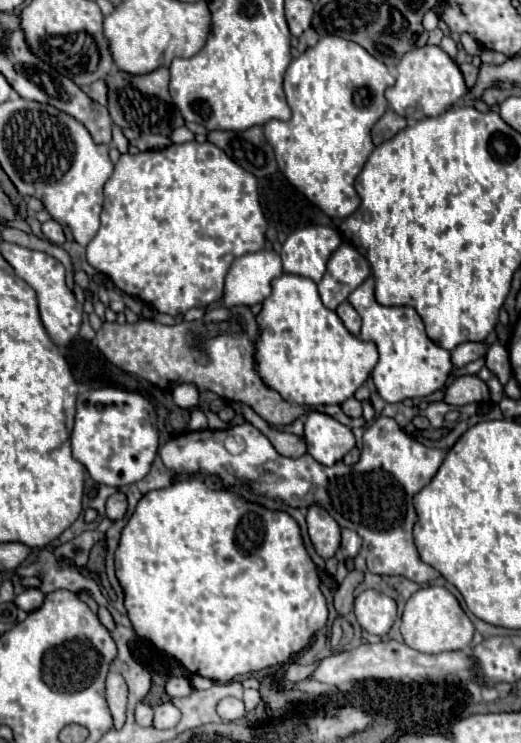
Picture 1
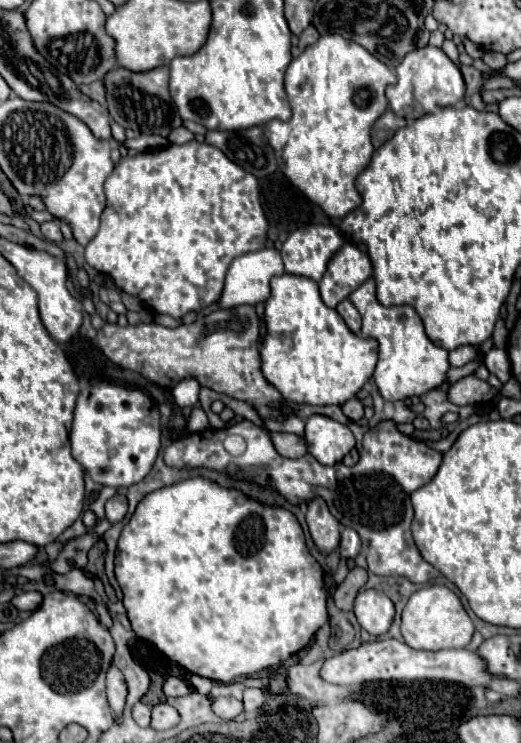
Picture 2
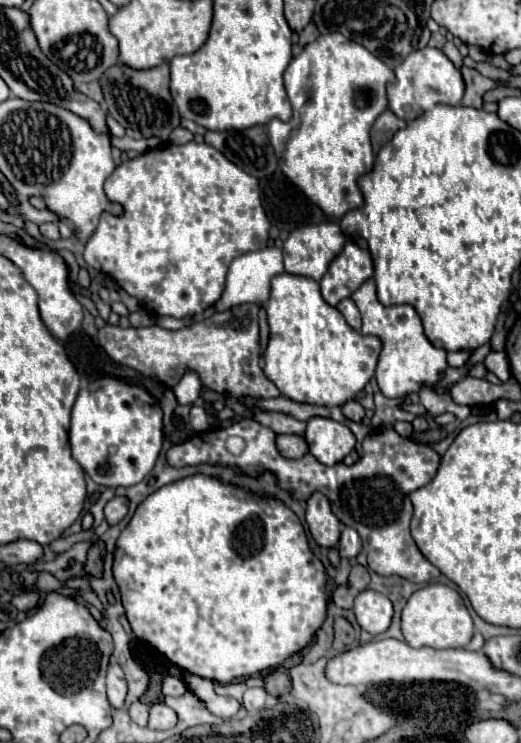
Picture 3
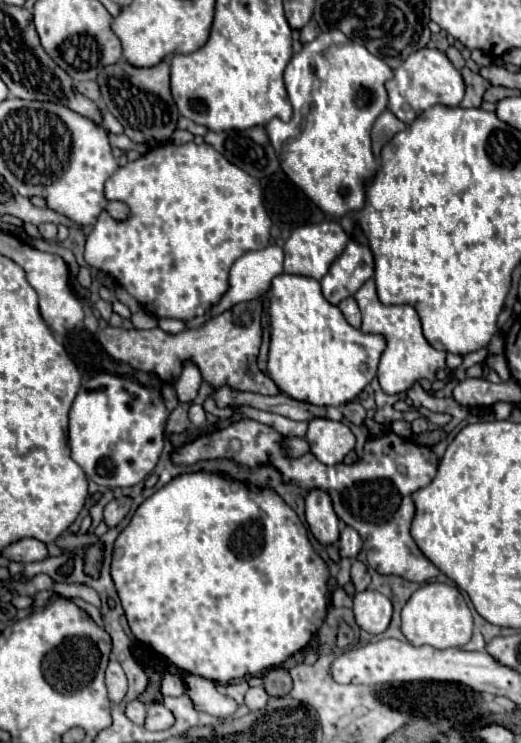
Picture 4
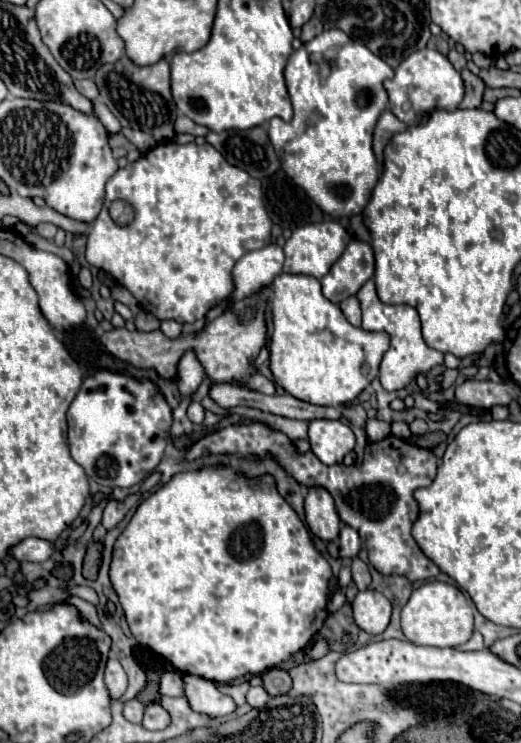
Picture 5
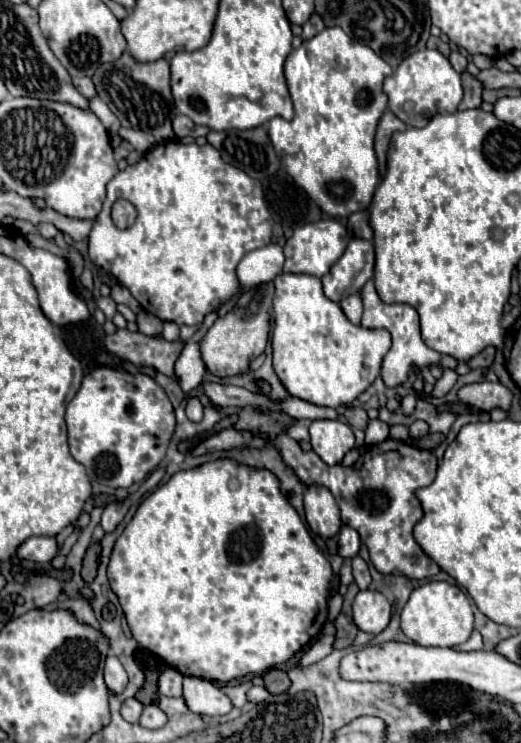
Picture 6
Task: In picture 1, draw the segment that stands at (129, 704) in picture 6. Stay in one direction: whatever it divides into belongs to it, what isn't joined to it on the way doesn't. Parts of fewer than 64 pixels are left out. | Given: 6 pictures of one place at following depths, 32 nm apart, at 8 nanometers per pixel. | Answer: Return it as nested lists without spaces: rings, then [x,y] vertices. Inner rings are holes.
[[[138,704],[136,706],[136,710],[134,710],[134,718],[136,718],[136,722],[140,724],[140,726],[152,726],[152,706],[148,706],[148,704]]]

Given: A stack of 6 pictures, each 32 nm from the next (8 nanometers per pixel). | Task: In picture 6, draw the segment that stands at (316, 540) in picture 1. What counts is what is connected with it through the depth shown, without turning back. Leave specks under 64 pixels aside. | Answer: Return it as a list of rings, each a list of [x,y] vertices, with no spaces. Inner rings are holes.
[[[308,486],[304,494],[304,512],[310,530],[322,538],[336,536],[340,530],[338,504],[324,486]]]

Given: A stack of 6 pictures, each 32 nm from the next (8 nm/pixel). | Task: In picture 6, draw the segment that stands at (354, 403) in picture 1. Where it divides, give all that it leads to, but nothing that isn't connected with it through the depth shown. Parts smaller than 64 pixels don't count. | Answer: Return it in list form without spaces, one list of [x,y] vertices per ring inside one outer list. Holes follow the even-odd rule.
[[[350,406],[350,408],[346,408],[344,416],[346,416],[346,420],[348,420],[348,424],[350,424],[350,426],[360,428],[360,430],[366,430],[368,420],[370,420],[370,418],[368,418],[368,414],[366,414],[366,410],[364,410],[364,408],[360,408],[360,406]]]

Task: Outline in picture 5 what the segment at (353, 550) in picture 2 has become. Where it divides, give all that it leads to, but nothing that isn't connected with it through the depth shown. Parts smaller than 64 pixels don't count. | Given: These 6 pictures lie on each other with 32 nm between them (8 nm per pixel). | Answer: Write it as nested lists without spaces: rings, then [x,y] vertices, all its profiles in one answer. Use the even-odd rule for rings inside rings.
[[[342,526],[340,530],[340,556],[342,558],[356,558],[360,550],[360,536],[354,528]]]

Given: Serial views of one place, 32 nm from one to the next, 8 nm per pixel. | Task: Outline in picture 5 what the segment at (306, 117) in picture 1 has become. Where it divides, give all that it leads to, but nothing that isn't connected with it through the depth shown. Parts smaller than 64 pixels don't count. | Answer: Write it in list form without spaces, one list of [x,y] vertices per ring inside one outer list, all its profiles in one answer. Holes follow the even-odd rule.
[[[338,28],[324,30],[312,42],[304,42],[302,48],[292,52],[288,58],[284,76],[292,100],[293,117],[290,122],[272,118],[268,124],[268,136],[280,156],[284,172],[294,180],[294,184],[308,192],[322,212],[334,218],[362,212],[370,200],[372,188],[376,186],[378,164],[372,152],[372,132],[388,104],[388,94],[382,82],[392,74],[392,68],[382,58],[372,54],[366,46],[356,44]]]

